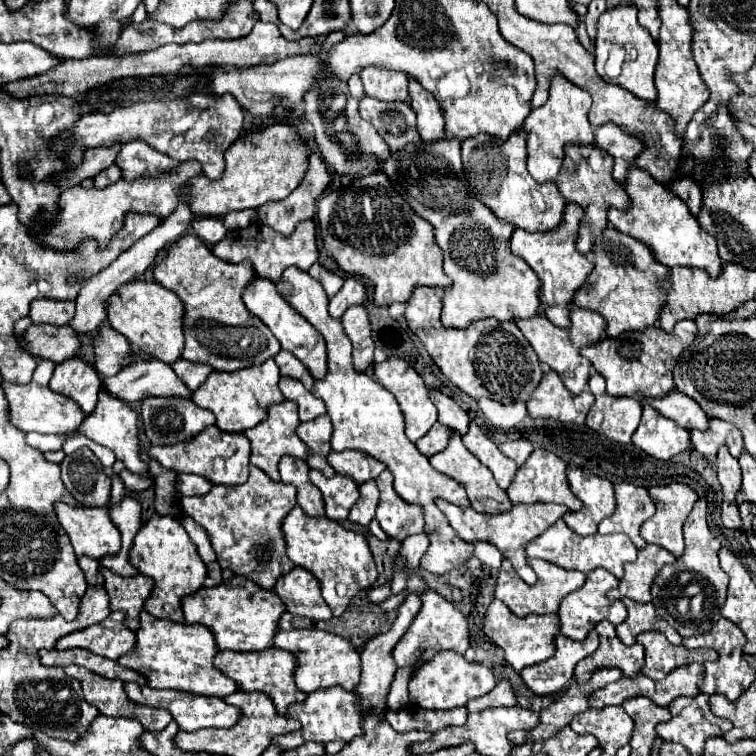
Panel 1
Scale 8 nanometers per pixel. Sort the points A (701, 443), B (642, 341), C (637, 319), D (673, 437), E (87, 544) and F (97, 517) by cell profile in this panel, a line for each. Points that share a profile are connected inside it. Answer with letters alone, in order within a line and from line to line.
A
B
C
D
E F

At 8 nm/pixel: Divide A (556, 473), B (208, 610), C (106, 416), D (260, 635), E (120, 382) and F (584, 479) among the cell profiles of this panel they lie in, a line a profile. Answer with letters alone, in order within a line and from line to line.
A
B D
C
E
F

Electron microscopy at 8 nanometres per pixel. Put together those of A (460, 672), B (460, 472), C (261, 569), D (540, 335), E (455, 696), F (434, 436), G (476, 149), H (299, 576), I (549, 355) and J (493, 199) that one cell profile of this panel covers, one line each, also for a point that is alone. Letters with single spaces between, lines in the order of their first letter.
A E
B
C
D I
F
G J
H

